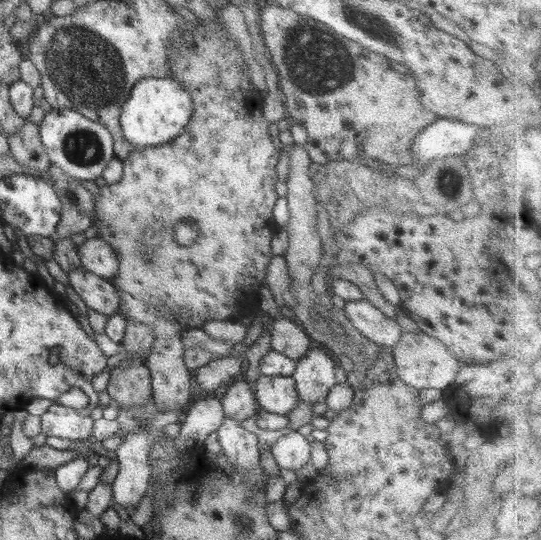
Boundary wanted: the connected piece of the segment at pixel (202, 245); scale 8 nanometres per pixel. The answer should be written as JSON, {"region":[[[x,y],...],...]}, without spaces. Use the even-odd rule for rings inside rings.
{"region":[[[199,18],[197,29],[191,27],[189,21],[184,30],[179,30],[174,34],[172,44],[170,44],[170,60],[169,60],[169,79],[175,80],[185,90],[189,92],[191,100],[193,100],[194,110],[191,116],[191,122],[185,128],[185,131],[173,142],[155,148],[135,148],[125,160],[122,161],[123,174],[122,179],[117,184],[105,184],[101,187],[101,194],[95,196],[95,220],[92,223],[97,228],[97,237],[101,238],[117,253],[119,263],[118,271],[112,276],[110,283],[117,290],[122,303],[119,305],[118,313],[126,317],[136,320],[138,324],[148,324],[152,332],[155,333],[152,351],[148,354],[145,364],[149,370],[152,384],[152,400],[154,400],[156,408],[161,412],[166,410],[178,410],[189,402],[191,396],[191,376],[193,372],[189,370],[184,363],[183,349],[184,343],[181,341],[181,334],[187,328],[202,328],[208,320],[238,320],[242,317],[251,315],[259,306],[259,289],[264,284],[264,276],[269,261],[274,256],[271,251],[271,238],[280,228],[272,216],[272,211],[278,195],[274,186],[278,181],[276,166],[280,158],[282,158],[282,148],[277,143],[276,138],[269,138],[270,122],[263,118],[261,111],[262,92],[255,89],[250,76],[249,67],[241,57],[241,51],[237,48],[237,43],[233,41],[225,27],[221,27],[212,20],[201,20]],[[181,221],[195,222],[197,230],[197,240],[189,246],[181,246],[174,235],[177,222]]]}

